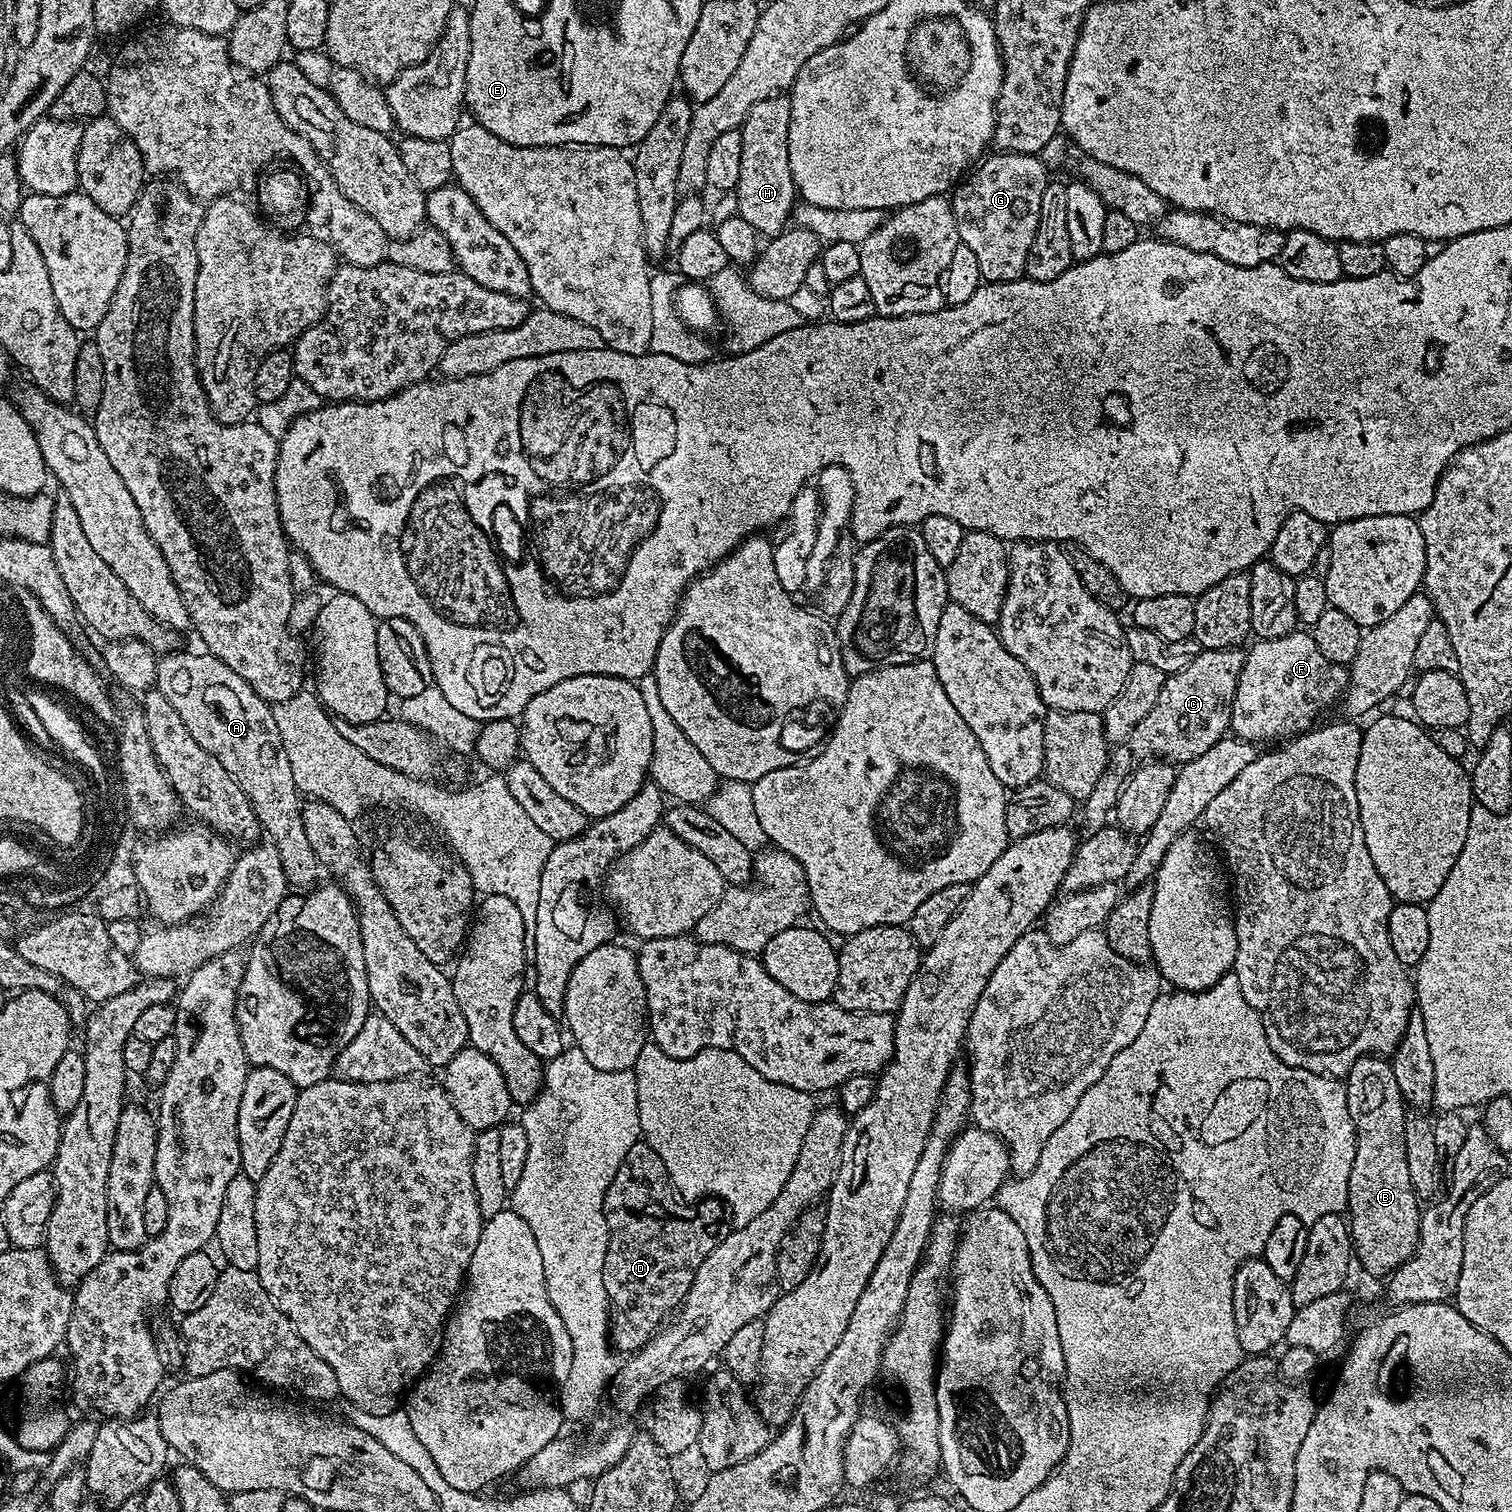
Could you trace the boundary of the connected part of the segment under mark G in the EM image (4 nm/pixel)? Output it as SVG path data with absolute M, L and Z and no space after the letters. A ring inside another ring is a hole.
M1001 151L995 155L981 159L955 185L950 199L958 222L960 243L970 246L978 258L981 281L1001 284L1024 276L1026 254L1030 254L1030 246L1038 230L1042 190L1046 190L1050 176L1039 155Z

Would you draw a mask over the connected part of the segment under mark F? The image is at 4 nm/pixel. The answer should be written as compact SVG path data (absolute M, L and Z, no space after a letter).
M1303 631L1273 640L1256 640L1253 648L1247 649L1232 703L1230 725L1239 739L1263 745L1264 740L1280 742L1295 737L1309 731L1319 721L1316 719L1343 697L1350 679L1349 669L1343 664L1332 664L1314 646L1312 635Z

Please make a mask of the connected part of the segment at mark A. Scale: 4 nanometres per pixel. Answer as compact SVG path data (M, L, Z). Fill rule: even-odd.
M184 651L169 652L157 659L155 691L160 692L162 698L166 698L170 706L174 706L174 710L178 710L182 722L186 722L186 730L194 734L194 742L198 742L202 750L210 750L210 754L214 754L214 758L222 762L222 770L226 770L226 774L230 774L230 778L234 778L234 782L242 786L246 798L256 812L256 820L261 826L263 835L278 850L282 860L282 870L285 871L289 885L296 890L311 889L321 879L319 876L320 872L322 873L322 866L310 846L310 841L306 839L306 826L302 826L302 793L296 788L290 761L286 750L283 749L278 727L275 726L273 705L256 696L249 684L238 678L238 674L234 674L234 670L226 666L226 662L203 651L200 651L201 653Z

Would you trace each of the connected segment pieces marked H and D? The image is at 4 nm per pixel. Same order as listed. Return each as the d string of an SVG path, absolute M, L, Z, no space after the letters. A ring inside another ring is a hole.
M784 94L762 98L762 102L750 106L744 123L739 127L742 134L742 166L734 189L736 211L742 218L746 218L746 222L750 222L750 226L754 226L754 230L764 238L777 236L779 232L789 227L798 203L796 183L790 170L790 150L788 149L791 105L791 99Z
M636 1148L625 1161L620 1176L608 1193L604 1211L608 1213L609 1242L602 1266L602 1282L606 1286L610 1309L610 1344L617 1353L631 1354L661 1331L665 1321L683 1304L694 1282L694 1274L698 1274L698 1266L706 1262L710 1250L714 1250L718 1242L732 1233L734 1225L728 1205L722 1201L704 1204L697 1209L676 1208L660 1162L647 1148Z

